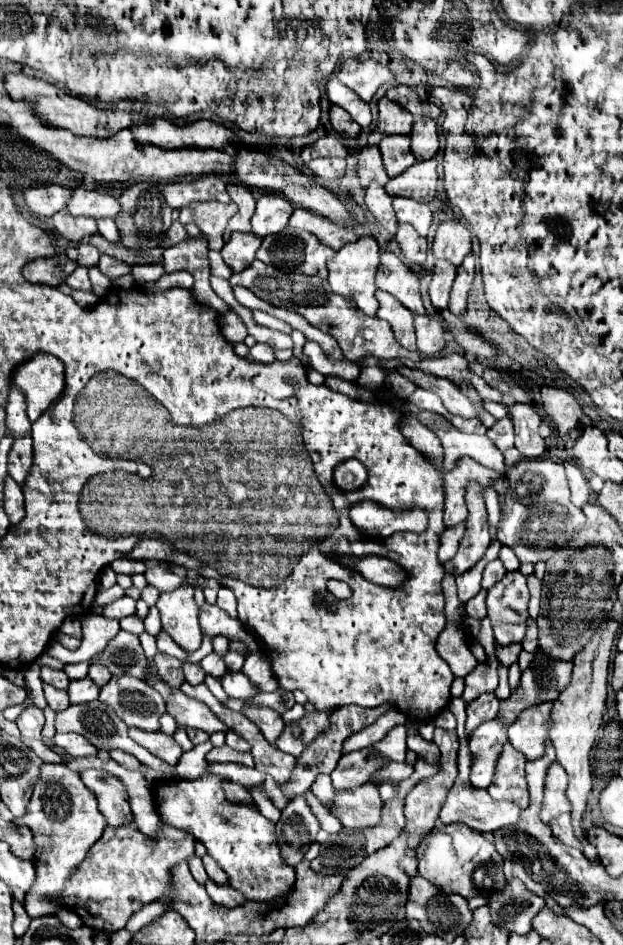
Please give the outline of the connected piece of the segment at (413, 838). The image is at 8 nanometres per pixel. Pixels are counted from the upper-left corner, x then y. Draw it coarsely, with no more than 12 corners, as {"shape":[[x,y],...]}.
{"shape":[[434,731],[442,759],[434,777],[406,795],[410,833],[404,871],[416,875],[414,849],[434,827],[458,775],[458,737]]}

